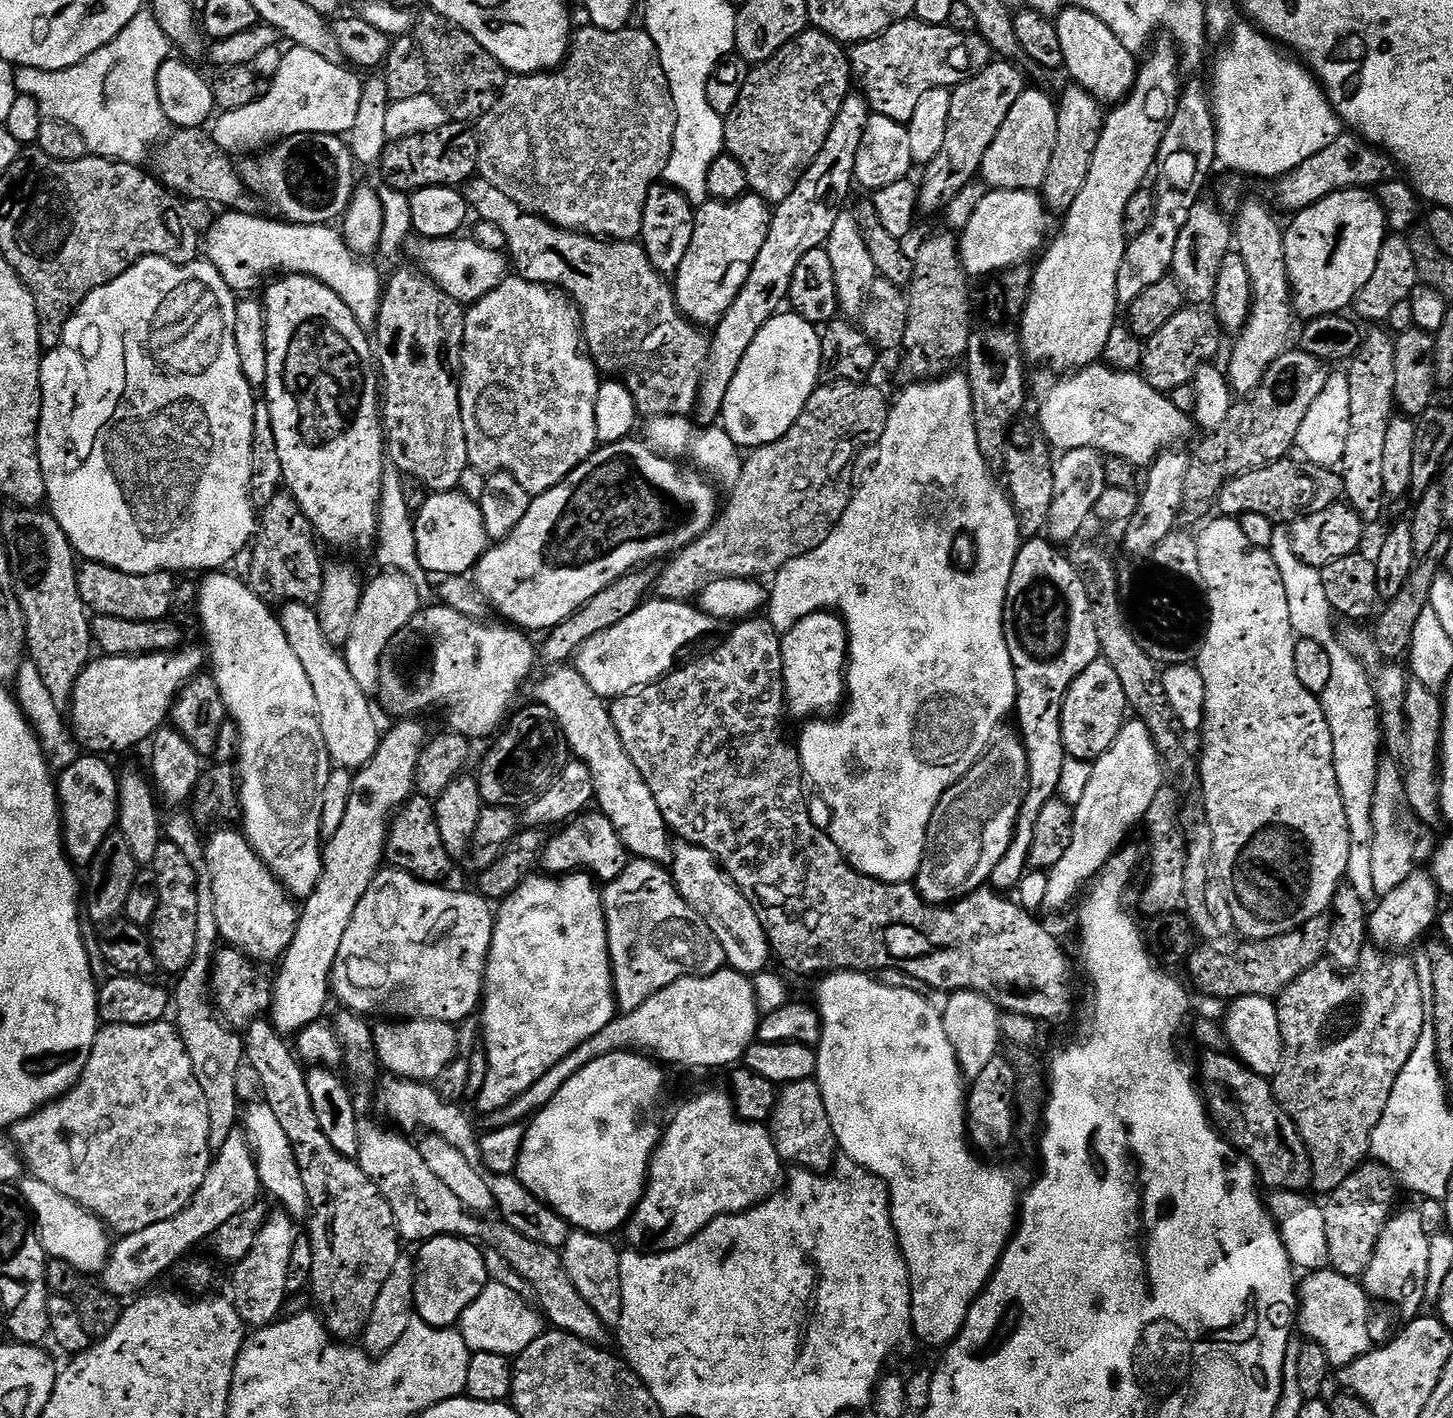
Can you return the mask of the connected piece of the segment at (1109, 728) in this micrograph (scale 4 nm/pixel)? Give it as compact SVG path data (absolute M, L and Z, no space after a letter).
M1102 658L1090 662L1090 666L1086 666L1086 670L1082 670L1082 674L1078 674L1076 681L1069 686L1062 706L1060 725L1062 726L1065 753L1074 759L1094 762L1102 753L1110 750L1110 746L1114 742L1114 738L1118 738L1120 728L1125 724L1129 712L1126 690L1122 690L1122 681L1118 678L1118 674L1114 674L1114 666L1110 666Z

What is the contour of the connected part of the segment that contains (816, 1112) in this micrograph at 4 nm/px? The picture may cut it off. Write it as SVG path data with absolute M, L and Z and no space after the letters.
M815 1079L790 1082L779 1089L770 1131L781 1161L788 1163L789 1160L796 1168L821 1174L833 1167L832 1155L838 1152L836 1135L832 1132L830 1114L826 1114L826 1102L822 1102L822 1090Z

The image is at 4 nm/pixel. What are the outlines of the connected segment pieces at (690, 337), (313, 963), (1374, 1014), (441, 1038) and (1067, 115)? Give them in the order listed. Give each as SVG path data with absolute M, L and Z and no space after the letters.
M476 176L463 187L464 199L469 204L471 211L480 220L490 222L491 225L497 226L498 230L502 230L502 234L506 234L506 252L510 257L511 267L514 269L515 275L521 276L524 280L529 280L535 284L546 284L549 288L563 290L570 297L573 304L580 309L580 322L584 329L584 342L586 351L596 363L597 369L605 377L615 378L626 386L626 390L630 390L630 394L636 403L636 411L641 417L651 418L653 416L688 416L696 411L696 399L700 393L700 379L702 378L702 370L704 365L708 363L708 342L709 337L703 336L701 329L693 324L691 320L685 318L680 313L680 308L676 305L676 293L673 285L669 283L665 277L654 270L654 266L650 262L650 258L645 254L643 247L639 243L629 242L626 240L606 240L594 236L586 236L583 232L567 232L564 228L558 228L551 224L550 221L544 220L540 216L532 216L528 212L524 212L522 206L518 206L518 202L513 202L511 198L506 198L506 194L502 194L502 190L498 190L490 182L486 182L484 177Z
M404 718L393 723L396 725L381 735L374 758L370 758L370 762L352 777L350 802L346 802L346 815L342 817L342 826L338 826L337 832L327 837L323 845L324 869L320 881L307 900L303 901L302 911L296 922L294 942L282 957L280 973L275 973L274 976L270 1019L276 1031L285 1038L298 1034L303 1028L317 1023L323 1017L320 1015L328 1004L328 996L330 1000L332 968L338 958L338 946L342 946L342 938L346 934L346 929L350 927L350 918L354 918L354 910L358 910L358 902L362 902L366 890L385 863L384 847L388 841L388 826L392 823L393 816L414 795L419 758L426 745L424 728L420 722L416 718Z
M1368 946L1361 953L1360 961L1356 963L1356 967L1345 971L1343 974L1337 971L1331 963L1319 962L1294 978L1288 988L1285 988L1275 1001L1280 1034L1284 1043L1284 1057L1280 1060L1280 1068L1276 1071L1276 1075L1271 1077L1272 1092L1276 1095L1277 1102L1280 1103L1280 1111L1292 1121L1297 1134L1300 1136L1300 1141L1304 1143L1304 1148L1308 1151L1308 1161L1312 1164L1311 1187L1317 1188L1321 1194L1333 1192L1338 1186L1342 1186L1342 1182L1346 1182L1348 1175L1360 1167L1362 1161L1369 1155L1368 1139L1371 1138L1372 1131L1378 1126L1378 1122L1386 1110L1386 1102L1390 1098L1394 1082L1398 1078L1402 1066L1406 1066L1410 1054L1414 1054L1420 1037L1425 1035L1426 988L1425 985L1424 988L1420 985L1420 976L1416 973L1411 958L1406 955L1408 954L1389 954L1379 947Z
M432 1019L407 1020L392 1024L376 1024L373 1027L377 1061L399 1079L417 1080L420 1083L434 1082L459 1051L457 1027Z
M1069 83L1069 88L1058 96L1056 117L1058 118L1058 138L1054 142L1054 154L1050 158L1050 170L1046 170L1046 178L1042 195L1049 209L1060 214L1067 213L1068 207L1078 198L1082 186L1086 186L1086 174L1090 174L1090 162L1094 158L1094 150L1098 146L1098 138L1104 129L1105 109L1100 101L1080 87Z

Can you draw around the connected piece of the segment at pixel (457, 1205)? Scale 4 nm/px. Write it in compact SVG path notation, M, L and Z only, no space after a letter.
M364 1118L357 1119L356 1125L358 1154L355 1159L360 1169L376 1183L386 1202L390 1202L401 1241L423 1242L439 1236L459 1236L471 1238L481 1245L489 1244L496 1256L506 1258L506 1262L510 1262L510 1266L514 1266L514 1270L522 1274L522 1278L526 1278L526 1282L532 1287L539 1311L555 1331L574 1334L588 1344L600 1346L605 1343L603 1340L610 1336L609 1325L604 1324L602 1318L598 1318L598 1314L590 1310L586 1298L578 1294L578 1286L570 1282L564 1257L557 1249L530 1242L530 1238L518 1234L518 1230L508 1224L491 1224L488 1218L481 1218L477 1213L468 1211L468 1207L454 1195L450 1186L445 1186L442 1178L437 1178L430 1166L426 1166L419 1147L415 1143L411 1144L407 1135L391 1127L383 1128L382 1125Z

